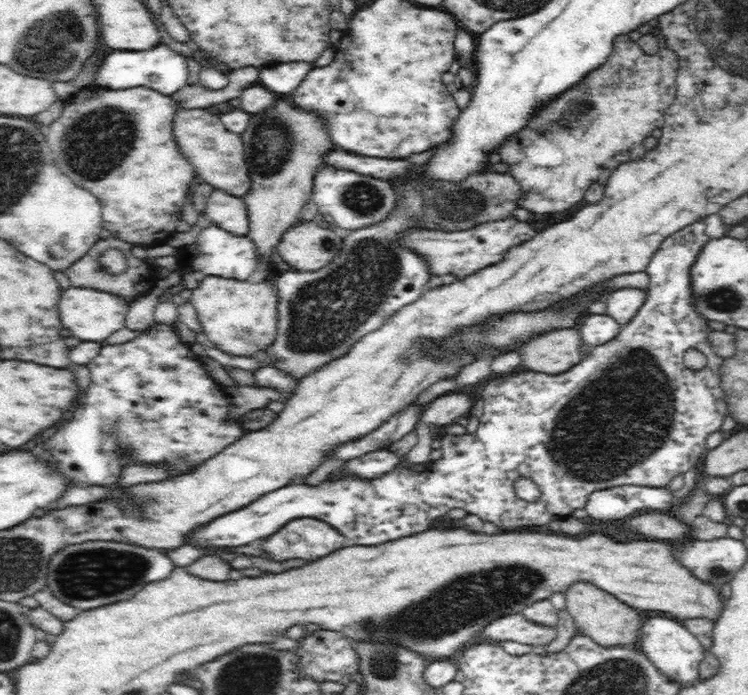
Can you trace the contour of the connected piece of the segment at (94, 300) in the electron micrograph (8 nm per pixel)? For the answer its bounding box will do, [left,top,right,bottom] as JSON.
[60,288,129,342]

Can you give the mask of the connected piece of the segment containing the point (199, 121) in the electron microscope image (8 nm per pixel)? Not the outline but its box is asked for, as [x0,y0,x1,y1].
[174,108,251,196]

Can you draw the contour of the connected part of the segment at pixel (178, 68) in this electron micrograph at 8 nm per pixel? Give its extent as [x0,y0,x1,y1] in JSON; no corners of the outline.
[90,42,187,96]

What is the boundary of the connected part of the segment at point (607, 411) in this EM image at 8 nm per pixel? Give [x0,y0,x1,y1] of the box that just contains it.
[190,218,730,548]

